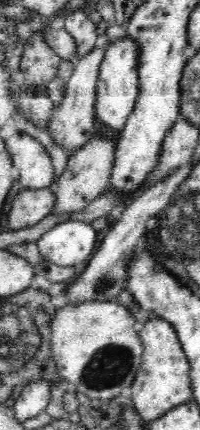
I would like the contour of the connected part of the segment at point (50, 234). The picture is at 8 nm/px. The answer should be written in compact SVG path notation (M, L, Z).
M68 220L56 224L37 239L40 253L58 266L76 266L90 259L97 233L88 222Z

